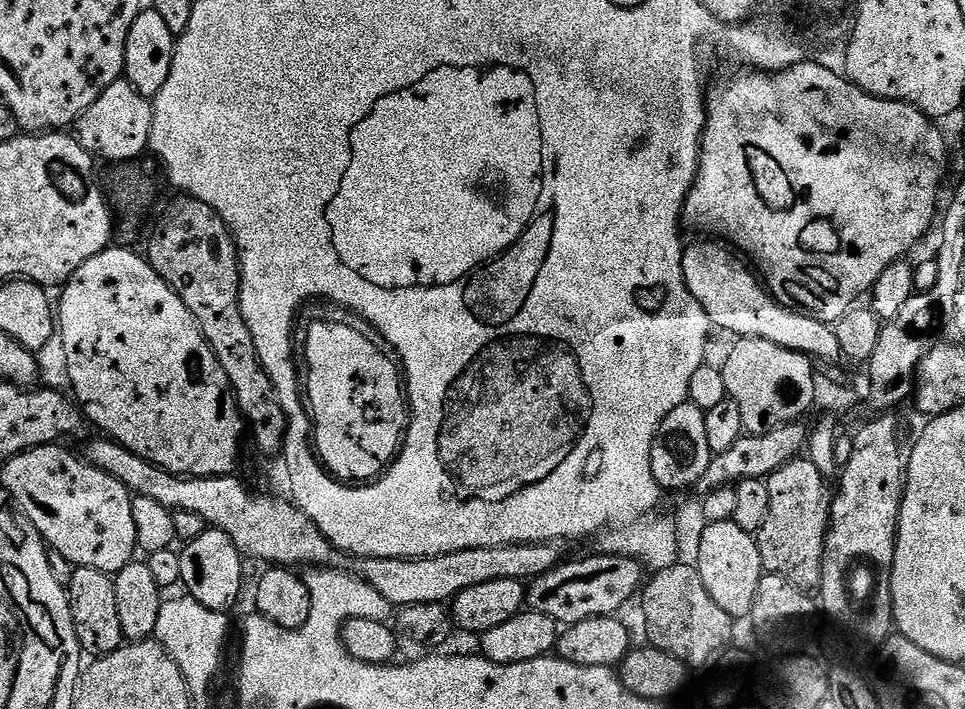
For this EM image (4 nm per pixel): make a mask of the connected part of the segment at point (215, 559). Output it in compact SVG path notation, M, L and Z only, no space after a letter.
M209 527L199 538L187 541L179 549L179 554L182 566L180 584L187 595L215 612L227 613L228 608L235 606L244 584L245 561L230 537L222 534L222 530Z

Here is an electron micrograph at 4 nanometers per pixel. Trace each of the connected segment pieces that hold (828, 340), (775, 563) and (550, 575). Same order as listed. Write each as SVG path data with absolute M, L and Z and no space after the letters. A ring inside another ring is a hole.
M714 240L688 244L683 254L683 280L687 289L706 310L713 327L726 330L733 336L760 337L783 349L801 352L809 358L841 359L841 346L835 329L821 320L802 315L783 307L773 299L759 277L746 268L747 263L729 247ZM746 265L746 266L745 266Z
M793 458L767 477L770 490L770 514L762 530L755 533L756 545L765 573L781 576L805 590L820 587L822 530L830 523L829 481L806 458Z
M599 555L572 560L569 564L561 562L554 570L536 577L526 588L527 607L546 614L560 626L571 626L595 616L616 616L619 608L641 591L645 569L639 560L628 556Z

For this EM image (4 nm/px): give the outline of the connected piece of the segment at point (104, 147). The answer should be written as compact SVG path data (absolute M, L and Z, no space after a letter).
M126 79L115 80L91 106L76 119L74 135L80 145L97 161L110 160L113 165L143 157L150 148L153 101L138 94Z

